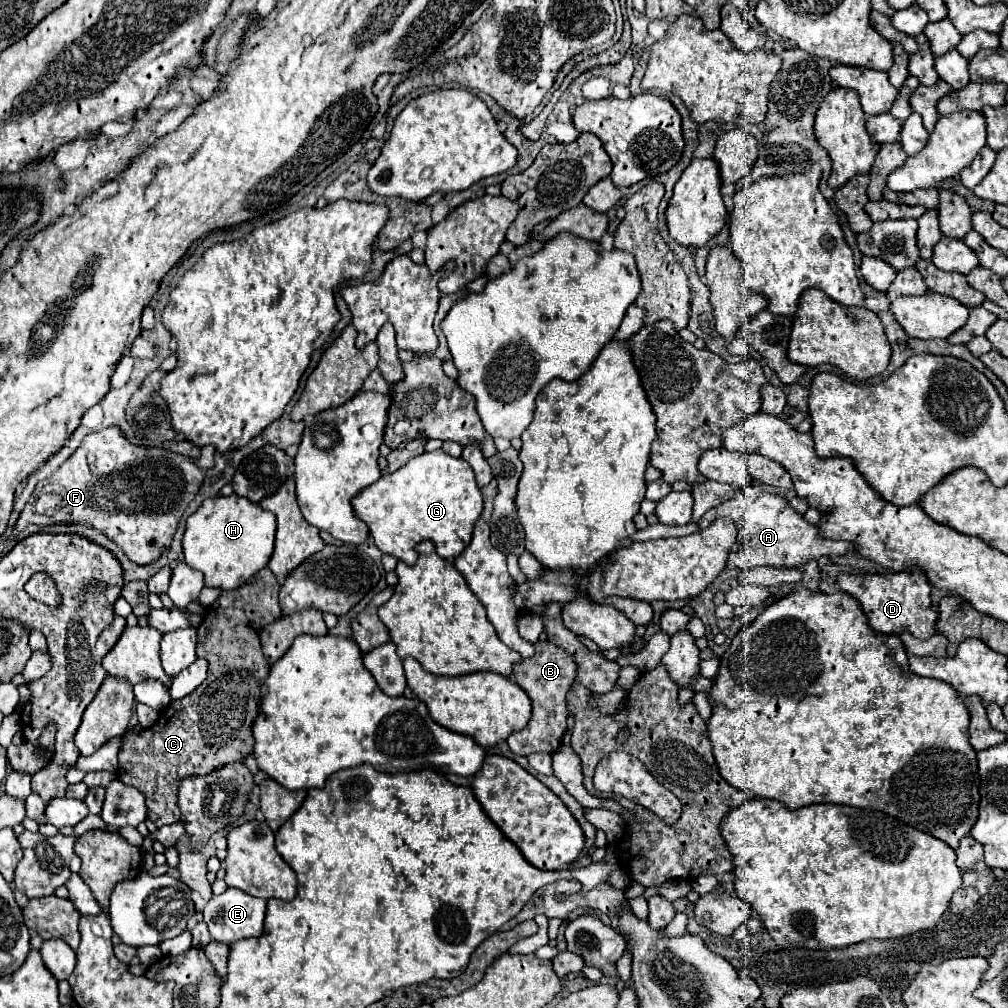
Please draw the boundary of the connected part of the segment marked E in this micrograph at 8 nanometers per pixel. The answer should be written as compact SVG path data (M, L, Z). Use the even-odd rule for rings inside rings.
M227 888L207 902L203 920L207 922L213 940L233 944L241 938L261 934L265 908L267 900L253 898L237 888Z

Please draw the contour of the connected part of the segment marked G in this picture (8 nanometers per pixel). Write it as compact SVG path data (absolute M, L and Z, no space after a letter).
M443 450L425 452L393 474L381 476L375 484L359 492L351 504L355 514L369 526L377 548L411 566L417 562L415 544L421 540L431 540L445 560L459 556L467 548L473 524L483 512L483 496L473 470L463 458L453 458Z

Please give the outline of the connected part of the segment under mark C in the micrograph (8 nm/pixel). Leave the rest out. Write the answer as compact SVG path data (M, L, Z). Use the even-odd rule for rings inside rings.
M263 568L261 572L257 572L257 576L253 576L253 580L247 580L241 588L237 588L237 590L233 590L233 592L221 592L221 596L217 598L217 602L207 608L207 612L205 612L205 616L203 616L203 622L201 622L201 626L197 628L197 634L199 634L199 640L197 640L197 656L203 656L203 658L209 662L209 672L207 672L205 682L203 682L199 688L195 688L195 692L191 692L189 696L183 696L181 700L173 700L173 702L159 714L157 722L155 722L151 728L143 728L141 732L135 732L133 728L129 728L127 734L123 736L121 750L119 750L119 772L117 772L117 778L119 778L121 782L125 782L125 784L131 784L131 786L139 788L139 790L145 794L145 798L147 798L147 816L149 816L149 820L153 820L153 822L157 824L157 828L161 828L161 826L165 826L165 824L175 824L175 822L179 822L179 814L181 814L181 812L177 812L177 788L181 786L181 780L183 780L185 776L207 776L209 772L213 772L213 770L217 770L217 768L221 768L221 766L225 766L225 764L245 760L245 758L253 752L253 734L251 734L251 728L253 728L253 720L255 720L255 716L257 716L257 712L259 712L259 706L261 706L261 686L263 686L263 682L265 682L267 676L269 676L269 664L267 664L267 660L265 660L265 656L263 656L263 652L261 652L261 644L259 644L259 630L261 630L263 626L267 626L267 624L271 624L271 622L275 622L275 620L281 618L279 588L281 588L281 584L279 584L279 580L273 576L273 572L271 572L269 568Z

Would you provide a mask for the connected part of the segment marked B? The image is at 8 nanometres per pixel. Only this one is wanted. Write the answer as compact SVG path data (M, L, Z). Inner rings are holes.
M549 640L535 642L535 654L529 660L521 660L513 666L513 680L529 694L533 702L533 716L527 728L513 732L507 738L507 744L513 754L529 756L533 752L557 752L561 748L563 732L567 730L567 708L565 708L565 694L571 688L577 670L575 660L563 648L549 644Z

